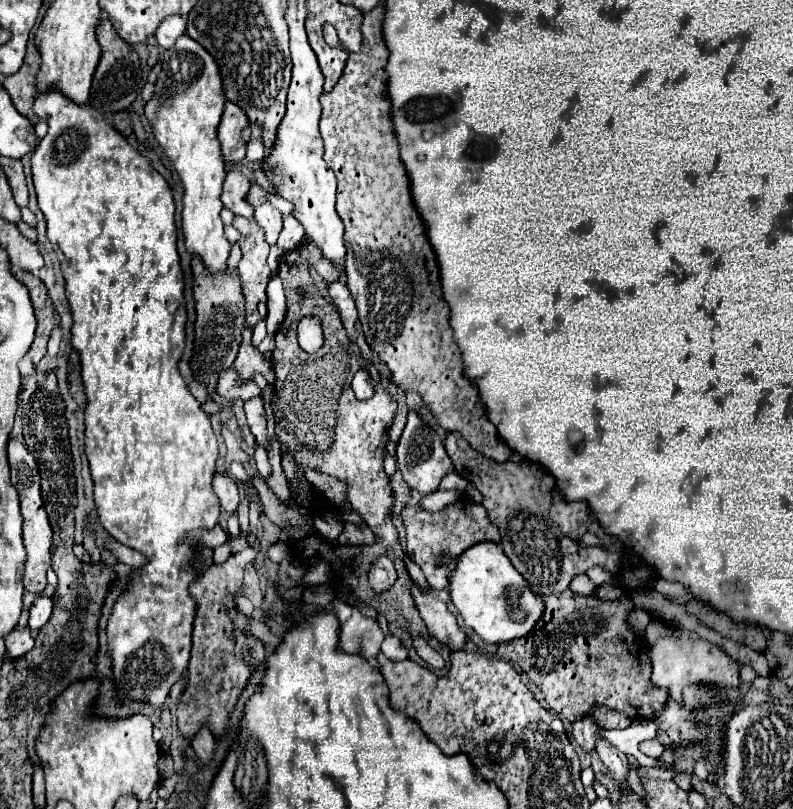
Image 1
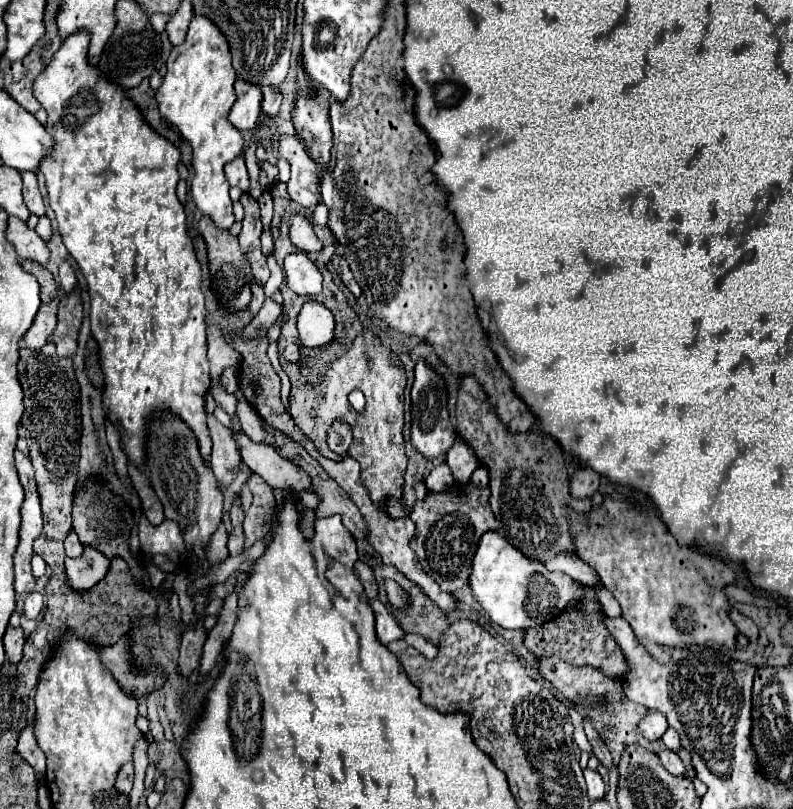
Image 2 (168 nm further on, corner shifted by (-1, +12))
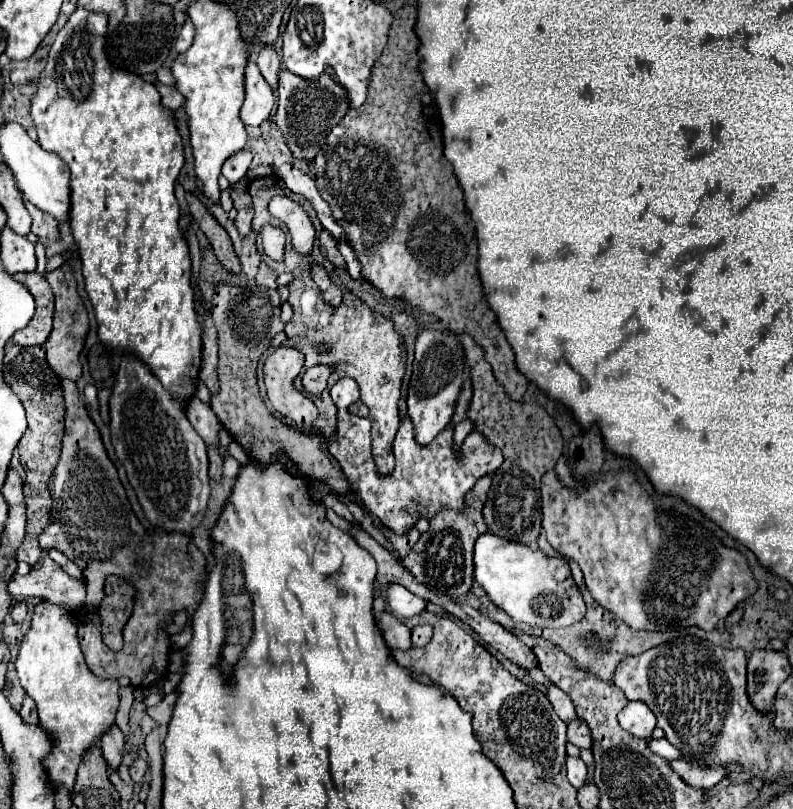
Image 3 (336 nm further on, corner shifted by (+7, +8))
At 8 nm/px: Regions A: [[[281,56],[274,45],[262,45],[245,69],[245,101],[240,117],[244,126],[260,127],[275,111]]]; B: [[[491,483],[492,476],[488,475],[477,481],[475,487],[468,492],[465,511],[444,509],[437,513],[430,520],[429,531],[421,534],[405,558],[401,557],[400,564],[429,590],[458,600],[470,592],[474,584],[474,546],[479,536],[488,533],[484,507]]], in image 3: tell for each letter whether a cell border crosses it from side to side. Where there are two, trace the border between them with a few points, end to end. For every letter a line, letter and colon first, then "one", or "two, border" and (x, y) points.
A: two, border (255, 56), (255, 62), (260, 74), (274, 91)
B: one

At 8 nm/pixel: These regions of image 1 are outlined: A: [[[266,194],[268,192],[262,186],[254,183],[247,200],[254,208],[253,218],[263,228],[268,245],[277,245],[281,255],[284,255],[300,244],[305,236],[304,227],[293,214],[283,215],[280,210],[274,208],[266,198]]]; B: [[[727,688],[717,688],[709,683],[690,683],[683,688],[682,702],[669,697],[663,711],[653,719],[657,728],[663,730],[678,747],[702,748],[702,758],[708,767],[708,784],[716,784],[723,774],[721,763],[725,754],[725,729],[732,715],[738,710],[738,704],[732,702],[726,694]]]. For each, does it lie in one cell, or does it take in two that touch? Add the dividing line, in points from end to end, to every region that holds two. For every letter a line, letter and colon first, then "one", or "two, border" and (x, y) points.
A: two, border (283, 215), (281, 217), (282, 227), (277, 235), (276, 244)
B: one

